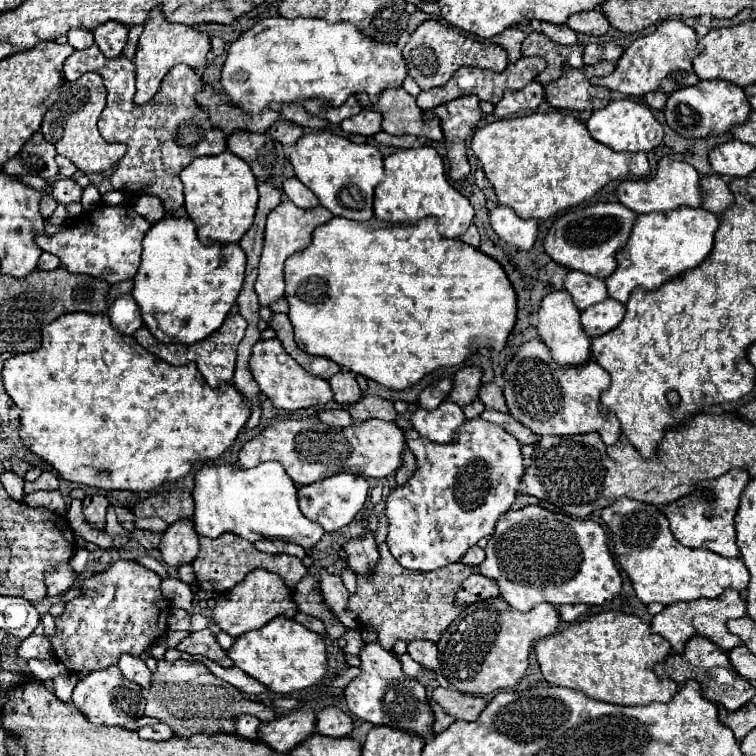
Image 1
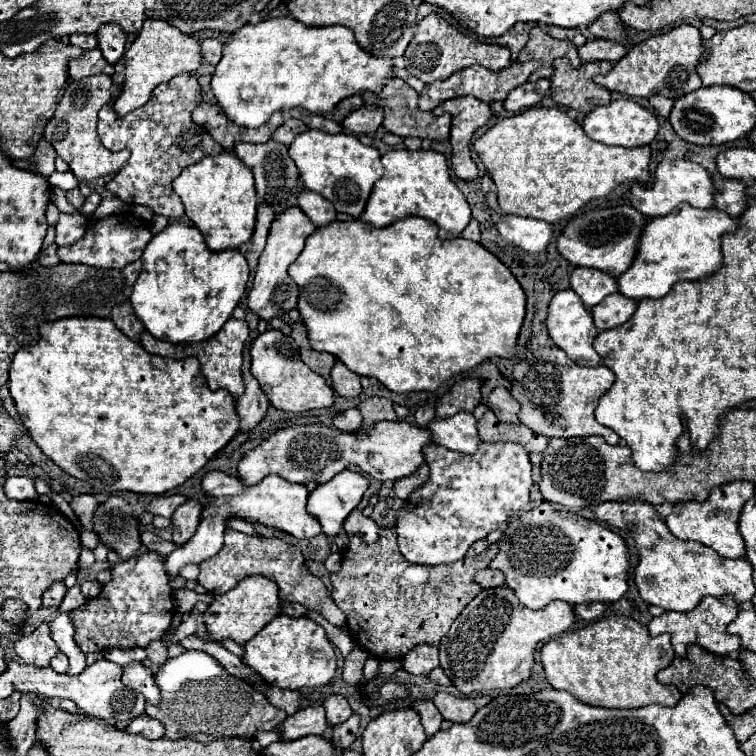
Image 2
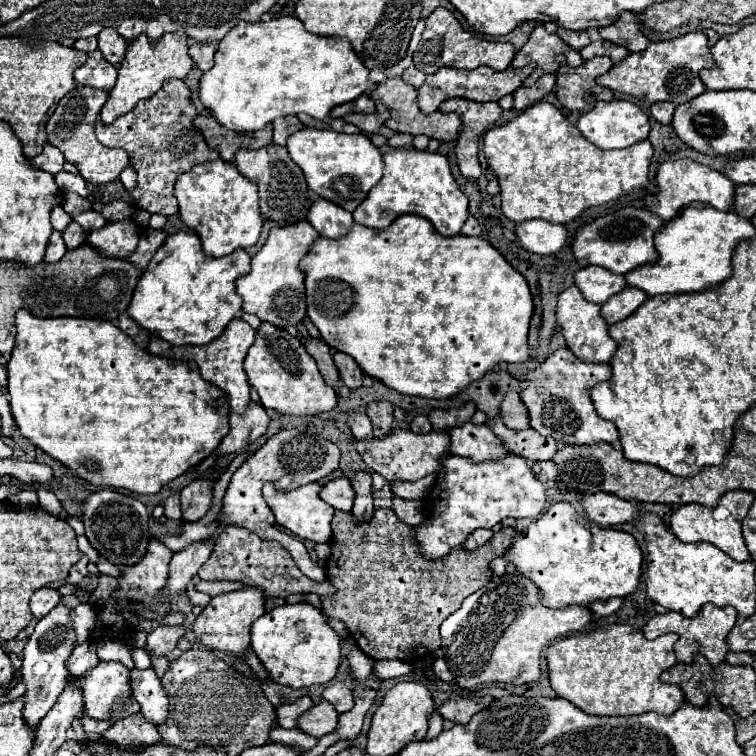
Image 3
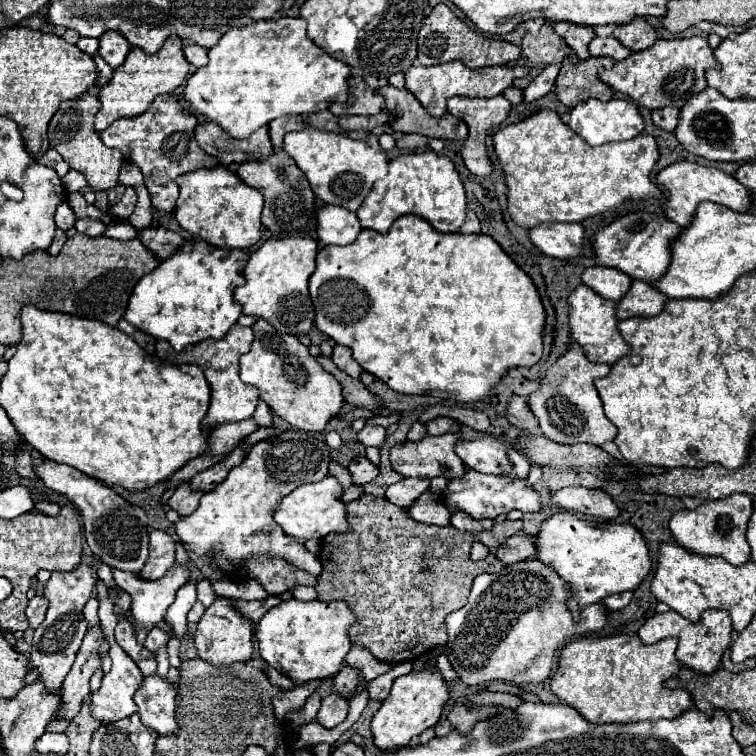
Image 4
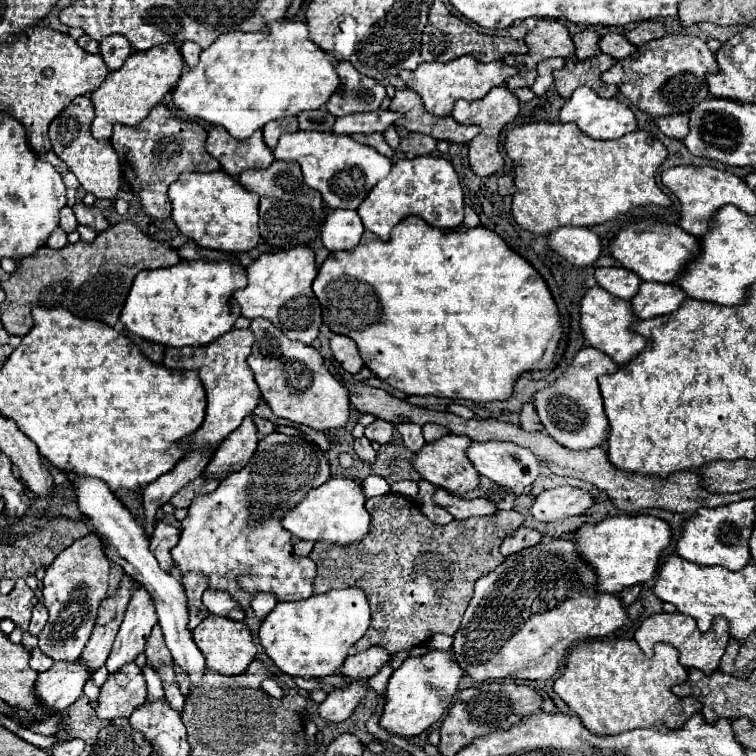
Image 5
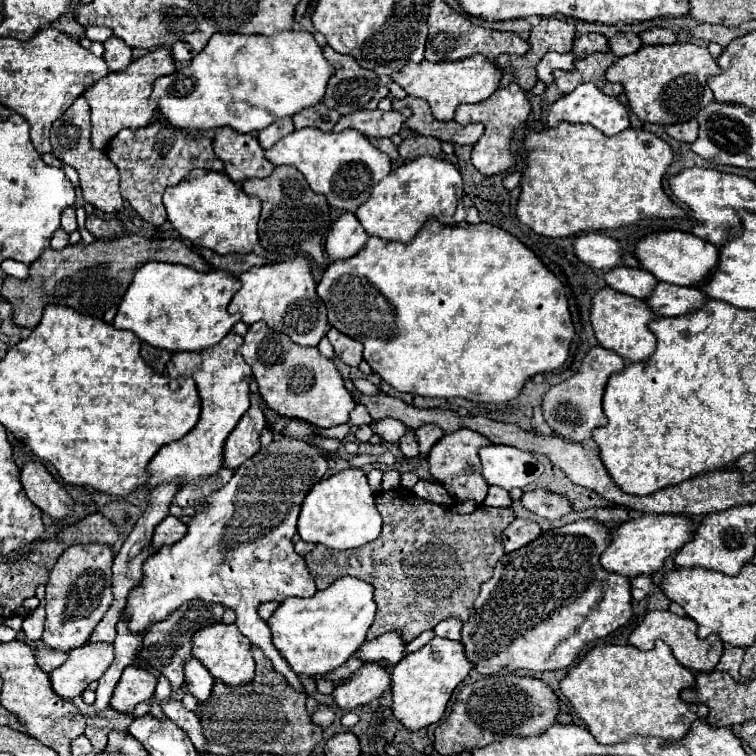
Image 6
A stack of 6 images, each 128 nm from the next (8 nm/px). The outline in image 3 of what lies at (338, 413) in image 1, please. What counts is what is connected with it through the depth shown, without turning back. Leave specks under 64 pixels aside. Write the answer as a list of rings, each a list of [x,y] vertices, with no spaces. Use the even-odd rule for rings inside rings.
[[[352,414],[350,420],[348,420],[348,424],[350,424],[350,430],[352,430],[352,434],[354,434],[356,440],[372,438],[374,426],[372,426],[372,422],[370,422],[370,418],[366,414]]]

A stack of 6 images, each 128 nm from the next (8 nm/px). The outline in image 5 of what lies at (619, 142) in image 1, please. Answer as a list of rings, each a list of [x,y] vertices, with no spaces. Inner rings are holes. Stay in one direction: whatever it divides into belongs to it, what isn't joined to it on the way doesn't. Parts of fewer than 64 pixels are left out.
[[[586,86],[576,88],[574,94],[564,102],[564,106],[560,108],[560,122],[576,122],[582,132],[586,132],[588,136],[592,136],[596,140],[614,140],[614,138],[624,136],[626,132],[636,130],[634,112],[626,104],[622,104],[614,98],[610,98],[610,100],[600,98],[594,90],[586,88]]]

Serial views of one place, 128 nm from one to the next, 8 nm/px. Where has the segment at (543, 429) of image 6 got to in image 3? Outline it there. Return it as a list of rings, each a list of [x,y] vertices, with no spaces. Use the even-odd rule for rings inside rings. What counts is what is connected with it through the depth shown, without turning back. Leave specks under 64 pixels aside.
[[[508,392],[500,404],[500,418],[508,428],[524,430],[530,426],[530,416],[518,392]]]

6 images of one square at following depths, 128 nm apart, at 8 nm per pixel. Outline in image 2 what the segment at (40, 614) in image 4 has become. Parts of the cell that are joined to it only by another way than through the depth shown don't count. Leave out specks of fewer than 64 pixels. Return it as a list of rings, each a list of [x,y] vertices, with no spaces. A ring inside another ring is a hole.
[[[62,582],[52,584],[52,586],[44,592],[44,596],[42,596],[42,606],[44,606],[44,608],[50,608],[50,606],[60,606],[60,602],[62,602],[64,594],[66,594],[66,586],[64,586]]]

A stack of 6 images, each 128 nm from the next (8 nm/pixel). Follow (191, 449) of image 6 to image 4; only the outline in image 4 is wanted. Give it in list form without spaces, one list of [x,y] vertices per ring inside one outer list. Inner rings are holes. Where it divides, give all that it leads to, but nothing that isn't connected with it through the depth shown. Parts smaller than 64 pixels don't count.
[[[234,324],[224,338],[204,340],[196,346],[186,346],[182,352],[172,350],[172,346],[164,340],[160,340],[156,344],[156,352],[158,352],[158,358],[162,362],[168,362],[168,364],[196,364],[196,366],[202,368],[202,372],[204,372],[204,376],[210,384],[210,390],[212,390],[212,400],[210,400],[208,414],[204,418],[204,428],[214,428],[214,426],[228,424],[228,422],[240,422],[240,420],[246,420],[254,414],[254,410],[258,406],[258,400],[260,400],[258,388],[244,384],[240,380],[240,372],[238,372],[240,370],[240,356],[248,352],[252,340],[254,340],[252,328],[244,328],[244,326]]]

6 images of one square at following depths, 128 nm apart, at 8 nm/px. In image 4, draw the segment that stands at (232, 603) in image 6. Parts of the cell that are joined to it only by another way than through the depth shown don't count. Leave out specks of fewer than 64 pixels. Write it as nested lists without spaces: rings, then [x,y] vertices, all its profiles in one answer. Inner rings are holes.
[[[290,430],[278,434],[278,438],[256,442],[246,460],[232,468],[222,484],[206,492],[190,516],[174,524],[180,544],[198,556],[208,556],[208,552],[212,552],[212,556],[224,556],[232,564],[232,570],[226,572],[232,578],[246,574],[246,560],[250,556],[280,556],[296,568],[318,576],[322,572],[318,558],[300,542],[286,536],[272,514],[278,510],[282,498],[298,486],[324,480],[328,476],[328,462],[330,454],[324,440],[318,440],[318,436],[310,432]],[[294,586],[292,590],[292,596],[296,598],[296,600],[314,600],[318,594],[316,594],[316,590],[314,588],[308,588],[308,586]]]

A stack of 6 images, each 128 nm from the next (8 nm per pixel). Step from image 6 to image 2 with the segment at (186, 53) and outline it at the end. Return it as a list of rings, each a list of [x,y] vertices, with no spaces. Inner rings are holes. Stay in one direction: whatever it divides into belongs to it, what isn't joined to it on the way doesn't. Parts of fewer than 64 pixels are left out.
[[[210,38],[210,40],[204,40],[200,46],[202,46],[202,60],[210,66],[216,66],[222,56],[222,44],[216,38]]]

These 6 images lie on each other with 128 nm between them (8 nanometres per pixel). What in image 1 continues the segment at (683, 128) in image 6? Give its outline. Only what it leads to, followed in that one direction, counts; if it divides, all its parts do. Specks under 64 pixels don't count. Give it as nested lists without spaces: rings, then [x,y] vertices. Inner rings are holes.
[[[650,92],[650,94],[644,96],[644,100],[646,100],[646,104],[648,104],[652,110],[664,110],[668,96],[666,96],[664,92]]]

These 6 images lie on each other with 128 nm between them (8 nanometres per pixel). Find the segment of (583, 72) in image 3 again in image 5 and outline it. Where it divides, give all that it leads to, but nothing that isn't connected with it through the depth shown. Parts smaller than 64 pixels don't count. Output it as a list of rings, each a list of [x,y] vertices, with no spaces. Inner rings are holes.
[[[598,54],[588,60],[574,60],[568,58],[566,66],[562,70],[554,72],[554,82],[556,90],[562,98],[572,96],[572,92],[578,86],[588,86],[592,88],[600,98],[614,98],[618,94],[616,86],[604,84],[602,74],[614,66],[614,58],[608,54]]]

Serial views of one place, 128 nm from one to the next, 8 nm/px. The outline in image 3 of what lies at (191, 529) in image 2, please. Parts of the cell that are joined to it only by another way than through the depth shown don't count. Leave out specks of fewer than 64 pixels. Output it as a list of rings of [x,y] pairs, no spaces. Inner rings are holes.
[[[196,478],[182,492],[182,520],[200,520],[212,506],[214,478]]]

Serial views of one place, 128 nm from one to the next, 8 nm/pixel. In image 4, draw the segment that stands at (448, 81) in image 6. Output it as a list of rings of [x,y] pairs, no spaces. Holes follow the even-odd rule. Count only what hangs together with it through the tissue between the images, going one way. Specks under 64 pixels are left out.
[[[460,62],[436,64],[436,66],[412,66],[406,72],[406,88],[420,100],[420,104],[434,116],[442,118],[446,114],[446,102],[452,96],[468,96],[468,98],[490,98],[502,94],[512,86],[516,78],[524,78],[528,74],[526,66],[486,66],[486,68],[468,68]]]

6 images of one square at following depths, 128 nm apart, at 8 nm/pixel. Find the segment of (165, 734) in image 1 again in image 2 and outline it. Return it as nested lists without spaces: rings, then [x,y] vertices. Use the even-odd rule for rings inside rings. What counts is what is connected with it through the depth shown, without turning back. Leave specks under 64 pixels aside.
[[[142,714],[142,716],[136,716],[134,720],[128,722],[128,726],[124,728],[124,732],[128,734],[140,734],[144,738],[162,738],[164,736],[164,726],[150,718],[148,714]]]

